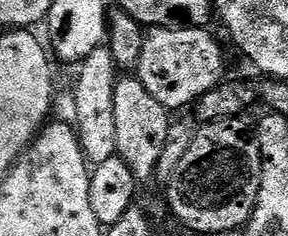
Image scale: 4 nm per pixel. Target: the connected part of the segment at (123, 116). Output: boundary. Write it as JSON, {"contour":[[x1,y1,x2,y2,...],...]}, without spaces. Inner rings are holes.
{"contour":[[135,77,118,78,115,85,115,141,117,155,131,169,138,181,153,179,157,174,159,156,167,145,167,129,171,122,170,112,165,110]]}

